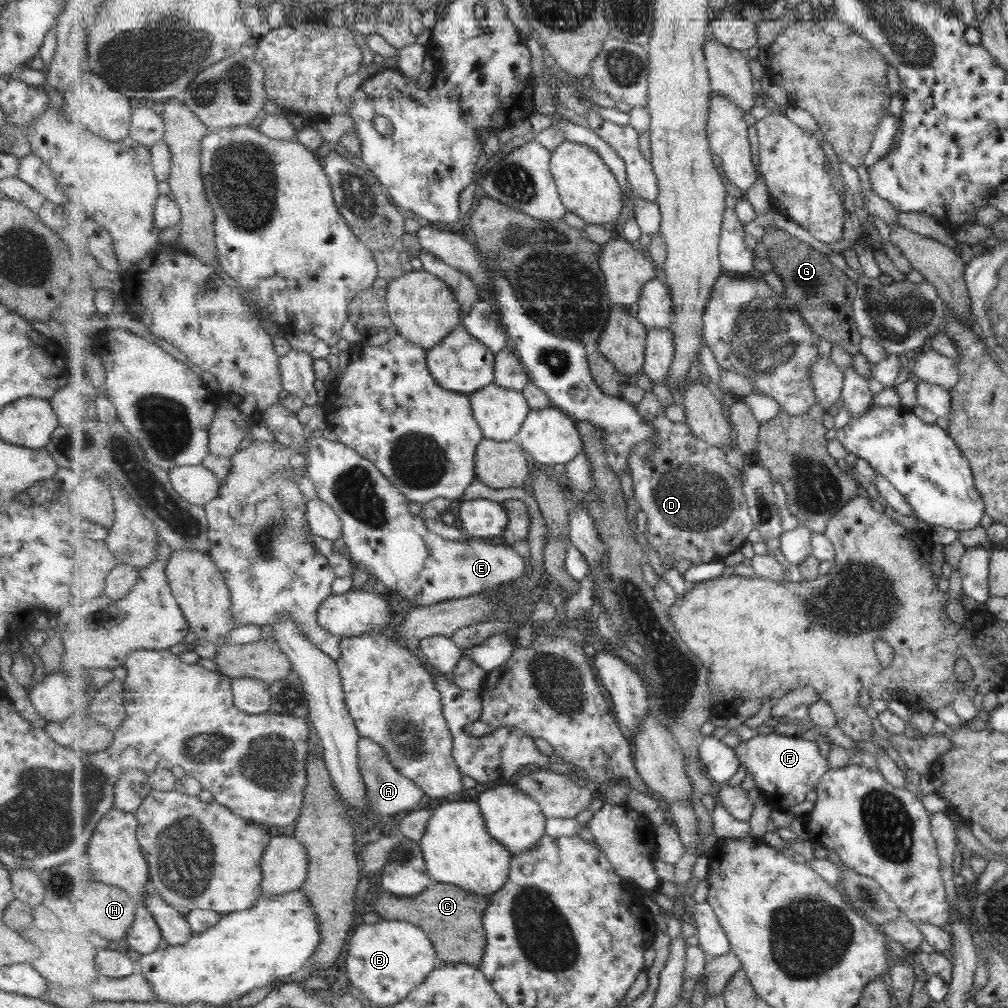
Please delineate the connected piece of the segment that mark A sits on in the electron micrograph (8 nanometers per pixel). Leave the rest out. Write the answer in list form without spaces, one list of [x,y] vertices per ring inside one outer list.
[[[361,738],[358,743],[358,758],[359,758],[359,769],[362,771],[363,784],[368,790],[367,806],[369,806],[369,814],[376,817],[378,814],[381,816],[393,816],[398,812],[411,812],[415,811],[417,804],[421,802],[421,798],[427,798],[424,790],[411,781],[411,779],[406,778],[399,772],[398,768],[394,766],[394,763],[387,757],[387,751],[381,747],[381,744],[371,741],[371,739]]]

